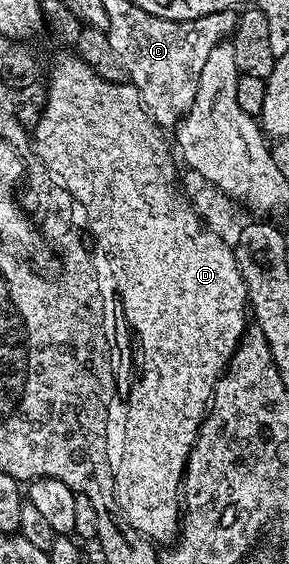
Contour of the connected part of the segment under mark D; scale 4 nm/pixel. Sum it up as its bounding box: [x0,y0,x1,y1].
[32,53,248,545]

